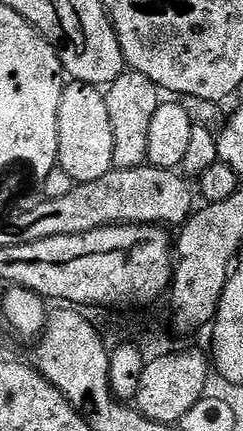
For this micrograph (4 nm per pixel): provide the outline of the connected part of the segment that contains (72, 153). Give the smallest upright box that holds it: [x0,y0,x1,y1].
[57,82,114,184]

